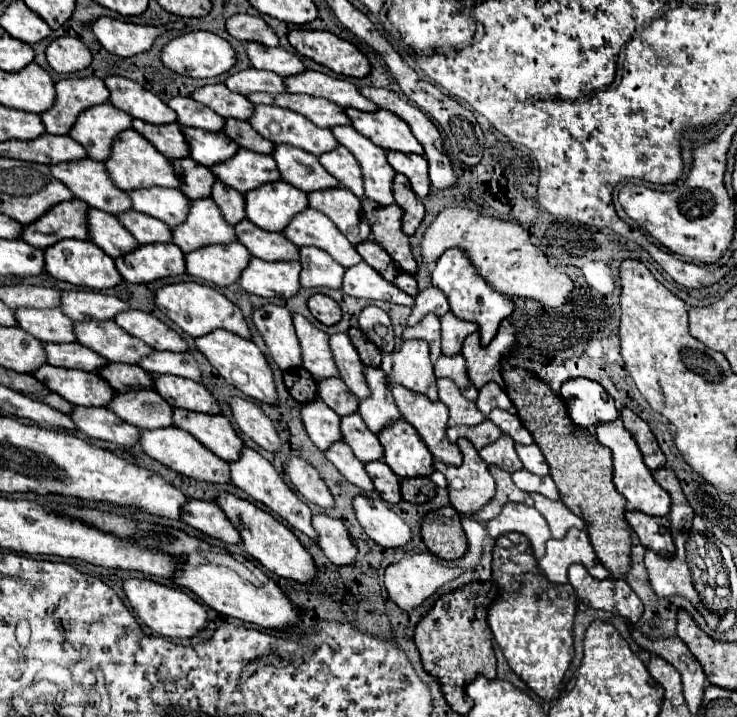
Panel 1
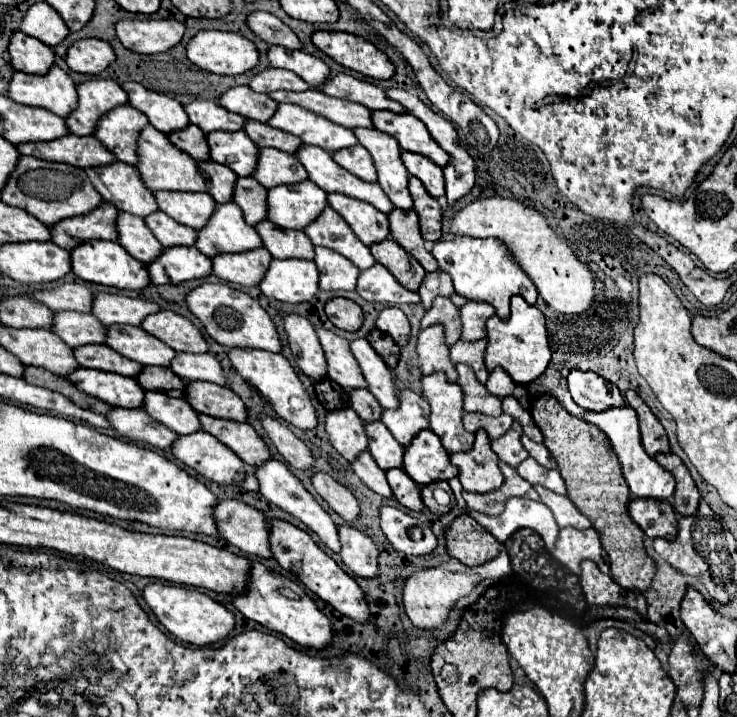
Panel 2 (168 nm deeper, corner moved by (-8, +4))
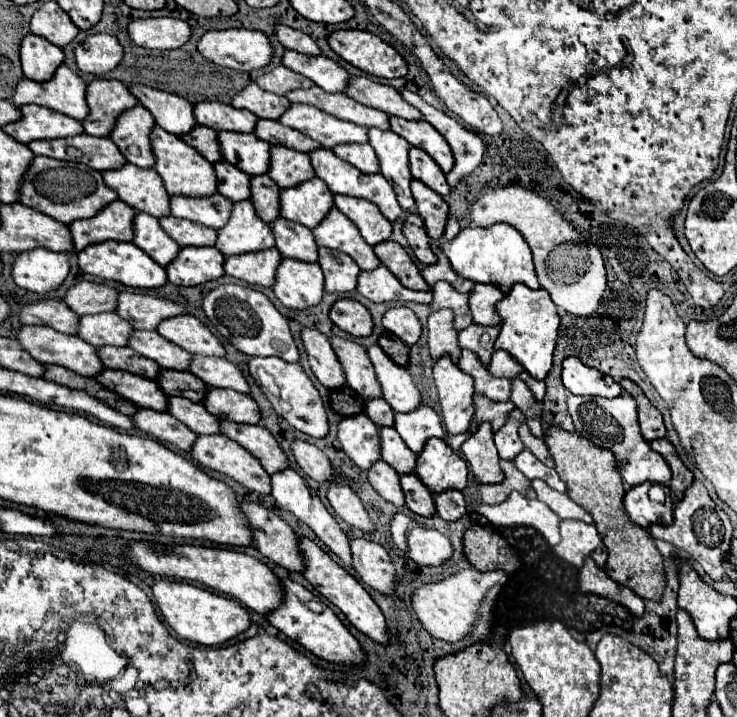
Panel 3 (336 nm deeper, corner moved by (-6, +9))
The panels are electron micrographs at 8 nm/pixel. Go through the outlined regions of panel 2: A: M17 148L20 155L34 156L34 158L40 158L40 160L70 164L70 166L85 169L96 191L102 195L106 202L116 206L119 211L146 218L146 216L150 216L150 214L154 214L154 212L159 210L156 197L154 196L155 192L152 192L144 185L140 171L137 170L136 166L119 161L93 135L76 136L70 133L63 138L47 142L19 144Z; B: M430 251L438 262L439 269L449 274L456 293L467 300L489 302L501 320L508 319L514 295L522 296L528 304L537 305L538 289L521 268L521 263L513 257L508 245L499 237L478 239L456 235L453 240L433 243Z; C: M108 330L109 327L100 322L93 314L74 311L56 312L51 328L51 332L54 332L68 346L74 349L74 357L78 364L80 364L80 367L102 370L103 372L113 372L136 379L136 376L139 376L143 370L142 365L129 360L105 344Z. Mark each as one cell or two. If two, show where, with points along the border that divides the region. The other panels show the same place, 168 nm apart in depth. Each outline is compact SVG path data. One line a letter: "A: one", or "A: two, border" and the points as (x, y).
A: two, border (116, 158), (112, 163), (87, 167), (85, 169)
B: one
C: two, border (104, 344), (80, 345), (74, 349)

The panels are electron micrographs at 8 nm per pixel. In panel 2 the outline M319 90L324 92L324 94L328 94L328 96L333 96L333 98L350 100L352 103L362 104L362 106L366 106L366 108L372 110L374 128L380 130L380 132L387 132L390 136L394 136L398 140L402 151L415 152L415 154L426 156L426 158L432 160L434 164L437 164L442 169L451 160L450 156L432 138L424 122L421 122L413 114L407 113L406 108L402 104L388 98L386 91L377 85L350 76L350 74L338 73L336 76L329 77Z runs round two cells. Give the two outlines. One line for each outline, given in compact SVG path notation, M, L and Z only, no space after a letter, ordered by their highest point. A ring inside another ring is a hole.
M336 74L329 77L319 88L320 91L333 98L350 100L352 103L362 104L372 111L389 111L392 113L405 114L406 108L388 98L386 91L377 85L350 76L350 74Z
M377 110L372 111L372 121L374 128L394 136L402 151L426 156L442 169L451 160L450 156L432 138L424 122L413 114Z

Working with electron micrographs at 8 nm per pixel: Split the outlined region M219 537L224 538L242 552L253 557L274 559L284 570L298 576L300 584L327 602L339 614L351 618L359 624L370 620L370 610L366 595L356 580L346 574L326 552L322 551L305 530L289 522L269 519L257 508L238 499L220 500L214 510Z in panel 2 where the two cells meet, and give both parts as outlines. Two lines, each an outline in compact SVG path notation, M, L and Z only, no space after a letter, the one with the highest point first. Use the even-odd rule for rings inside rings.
M238 499L220 500L214 510L219 537L253 557L272 559L269 517Z
M269 519L270 546L273 559L284 570L298 576L300 584L327 602L339 614L351 618L359 624L366 624L370 620L370 610L366 595L356 580L346 574L342 568L326 552L322 551L305 530L297 528L289 522Z

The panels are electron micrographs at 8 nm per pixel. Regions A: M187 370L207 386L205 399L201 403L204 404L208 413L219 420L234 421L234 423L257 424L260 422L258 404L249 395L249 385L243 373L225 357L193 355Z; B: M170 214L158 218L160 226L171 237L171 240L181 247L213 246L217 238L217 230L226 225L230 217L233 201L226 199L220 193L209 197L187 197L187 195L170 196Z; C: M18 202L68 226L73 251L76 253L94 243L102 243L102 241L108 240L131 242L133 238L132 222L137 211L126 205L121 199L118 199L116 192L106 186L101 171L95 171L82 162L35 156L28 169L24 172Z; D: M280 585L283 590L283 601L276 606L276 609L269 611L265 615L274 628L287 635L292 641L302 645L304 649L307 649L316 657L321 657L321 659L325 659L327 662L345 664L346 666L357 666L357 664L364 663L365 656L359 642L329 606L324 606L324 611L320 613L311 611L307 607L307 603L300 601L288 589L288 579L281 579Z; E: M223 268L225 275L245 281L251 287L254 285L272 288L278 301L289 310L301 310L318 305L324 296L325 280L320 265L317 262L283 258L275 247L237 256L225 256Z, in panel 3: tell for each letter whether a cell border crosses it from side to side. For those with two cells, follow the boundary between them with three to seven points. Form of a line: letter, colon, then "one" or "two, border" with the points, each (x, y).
A: two, border (207, 388), (210, 386), (232, 388), (248, 394)
B: two, border (171, 215), (192, 220), (216, 230)
C: two, border (117, 199), (103, 206), (92, 216), (76, 218), (67, 225)
D: one
E: two, border (282, 257), (276, 267), (272, 287)

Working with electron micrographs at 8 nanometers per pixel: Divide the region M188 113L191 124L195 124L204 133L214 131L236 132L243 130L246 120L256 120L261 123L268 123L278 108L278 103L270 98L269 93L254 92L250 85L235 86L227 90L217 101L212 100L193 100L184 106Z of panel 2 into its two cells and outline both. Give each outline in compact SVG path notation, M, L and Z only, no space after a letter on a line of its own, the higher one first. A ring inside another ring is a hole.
M250 85L235 86L227 90L217 103L229 112L261 123L268 123L278 108L278 103L270 98L269 93L254 92Z
M193 100L184 107L191 124L198 126L207 135L214 131L236 132L243 130L247 120L244 116L229 112L217 101Z

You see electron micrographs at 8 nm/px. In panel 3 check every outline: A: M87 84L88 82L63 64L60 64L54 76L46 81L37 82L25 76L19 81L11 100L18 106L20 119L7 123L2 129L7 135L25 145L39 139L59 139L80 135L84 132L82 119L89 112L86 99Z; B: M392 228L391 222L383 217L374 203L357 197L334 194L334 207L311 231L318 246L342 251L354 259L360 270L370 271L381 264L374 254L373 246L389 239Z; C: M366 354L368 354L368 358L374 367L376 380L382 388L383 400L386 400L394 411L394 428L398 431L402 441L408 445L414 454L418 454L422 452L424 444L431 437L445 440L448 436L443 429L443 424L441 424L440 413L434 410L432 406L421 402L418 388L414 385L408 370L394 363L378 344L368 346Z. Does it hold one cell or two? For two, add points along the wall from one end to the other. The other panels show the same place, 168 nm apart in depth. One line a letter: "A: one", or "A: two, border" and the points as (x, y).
A: two, border (18, 106), (20, 104), (36, 103), (67, 114), (81, 122)
B: two, border (334, 206), (355, 226), (372, 246)
C: two, border (421, 402), (418, 406), (407, 412), (394, 412)

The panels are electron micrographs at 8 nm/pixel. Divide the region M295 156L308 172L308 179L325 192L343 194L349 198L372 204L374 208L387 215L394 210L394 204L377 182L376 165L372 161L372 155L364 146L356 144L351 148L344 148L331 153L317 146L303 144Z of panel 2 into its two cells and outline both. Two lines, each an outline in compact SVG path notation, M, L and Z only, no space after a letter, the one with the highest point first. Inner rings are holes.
M303 144L295 156L308 172L308 179L327 193L339 193L349 198L372 204L384 214L394 210L390 198L386 196L378 182L360 180L332 159L331 152L317 146Z
M356 144L356 146L351 146L351 148L344 148L333 152L331 156L339 166L348 170L354 176L360 178L360 180L368 182L377 181L376 165L372 161L372 155L369 154L364 146Z

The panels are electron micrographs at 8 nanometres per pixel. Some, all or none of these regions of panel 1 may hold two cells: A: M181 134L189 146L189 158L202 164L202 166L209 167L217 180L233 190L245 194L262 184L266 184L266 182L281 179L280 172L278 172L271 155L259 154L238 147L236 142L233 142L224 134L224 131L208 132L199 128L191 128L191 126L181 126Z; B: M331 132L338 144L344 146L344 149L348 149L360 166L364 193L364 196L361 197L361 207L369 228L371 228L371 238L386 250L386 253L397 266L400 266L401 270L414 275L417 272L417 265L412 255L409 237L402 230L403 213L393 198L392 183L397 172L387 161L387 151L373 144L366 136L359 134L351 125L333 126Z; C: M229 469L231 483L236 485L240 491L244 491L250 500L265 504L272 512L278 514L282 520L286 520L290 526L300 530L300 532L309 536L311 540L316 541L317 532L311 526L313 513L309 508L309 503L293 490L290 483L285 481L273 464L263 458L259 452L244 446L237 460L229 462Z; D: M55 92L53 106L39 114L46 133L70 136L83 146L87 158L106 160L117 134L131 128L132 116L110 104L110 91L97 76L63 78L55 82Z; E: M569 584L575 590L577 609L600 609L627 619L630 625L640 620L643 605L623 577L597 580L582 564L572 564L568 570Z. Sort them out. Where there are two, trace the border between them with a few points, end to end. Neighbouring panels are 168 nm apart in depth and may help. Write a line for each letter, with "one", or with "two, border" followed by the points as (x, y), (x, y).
A: two, border (239, 147), (230, 157), (209, 167)
B: two, border (363, 196), (369, 197), (380, 204), (394, 203)
C: one
D: two, border (107, 101), (84, 109), (75, 118), (67, 131), (67, 135)
E: one

